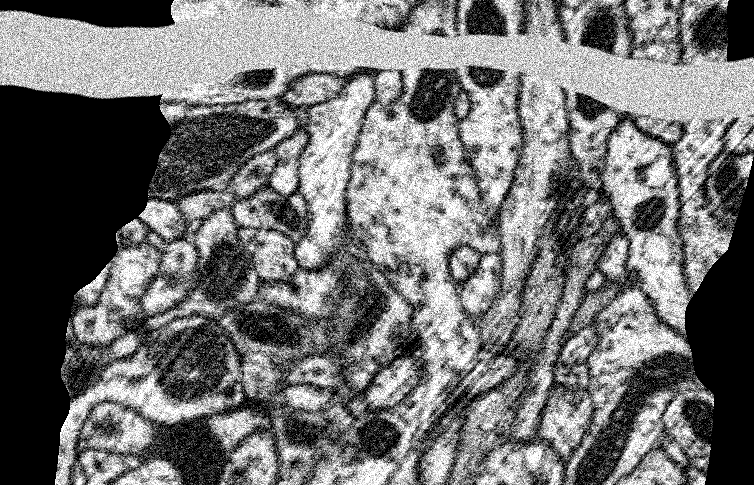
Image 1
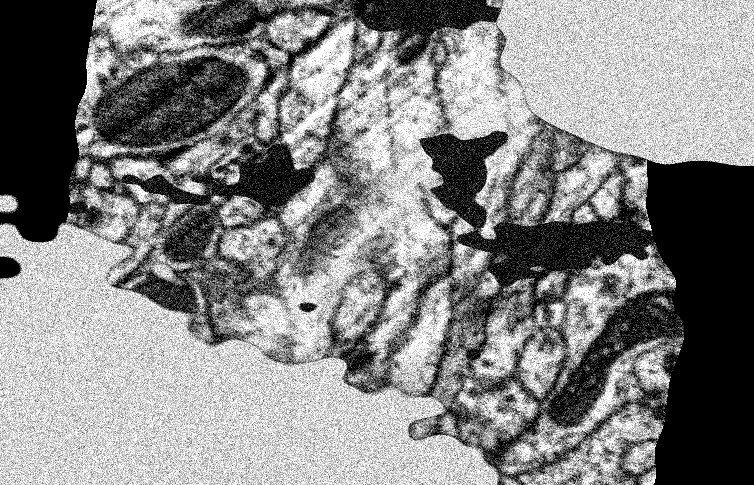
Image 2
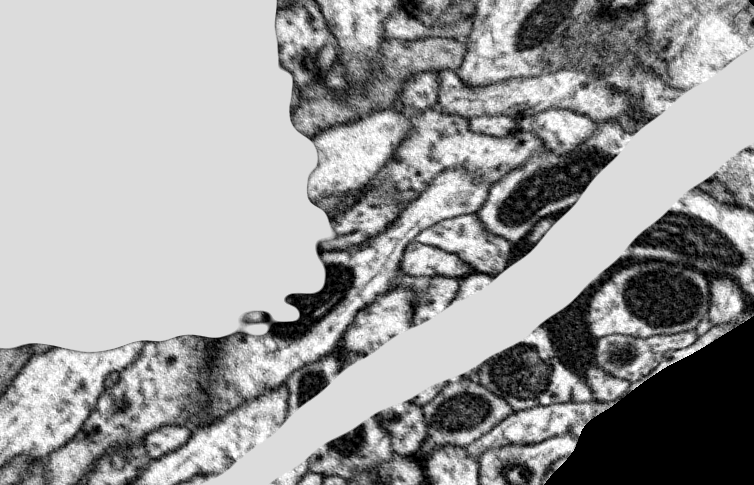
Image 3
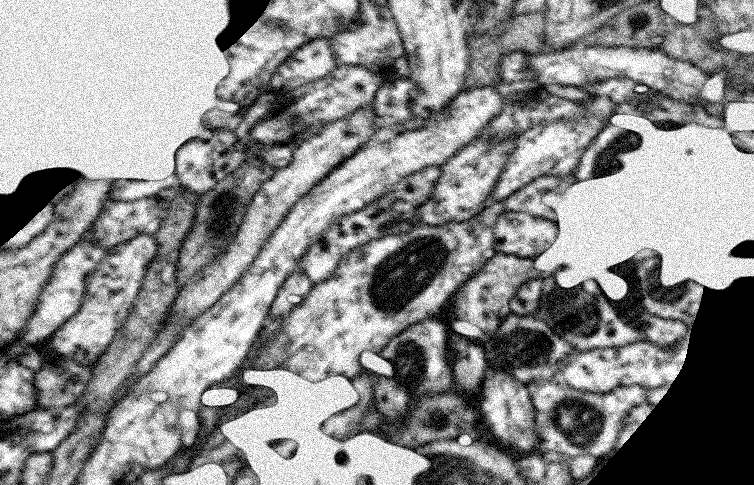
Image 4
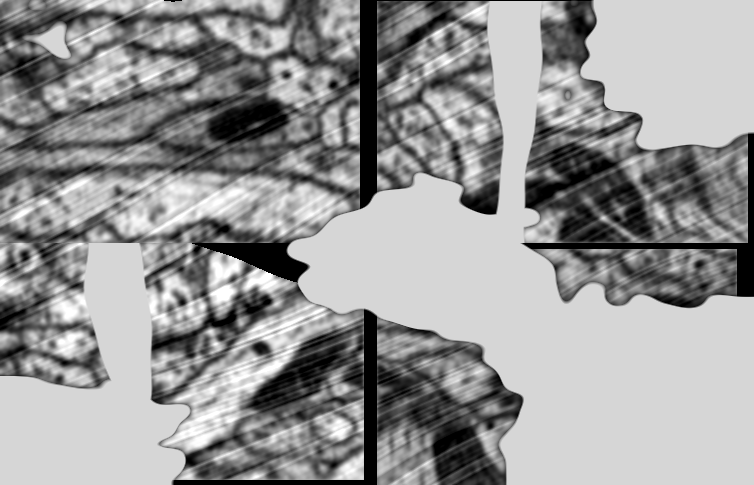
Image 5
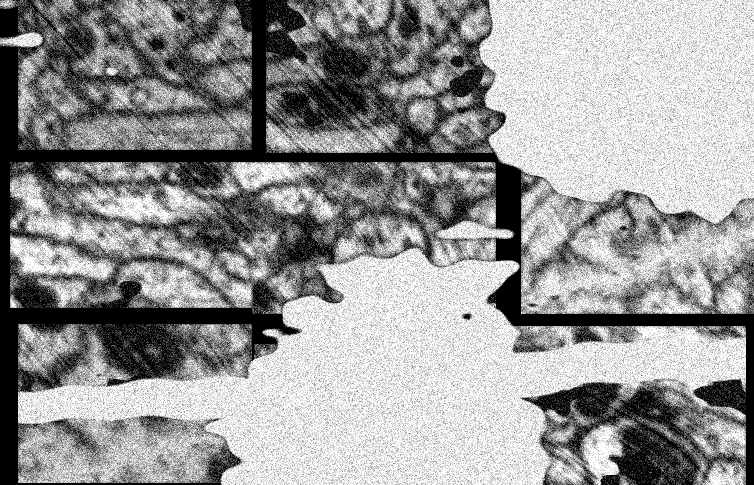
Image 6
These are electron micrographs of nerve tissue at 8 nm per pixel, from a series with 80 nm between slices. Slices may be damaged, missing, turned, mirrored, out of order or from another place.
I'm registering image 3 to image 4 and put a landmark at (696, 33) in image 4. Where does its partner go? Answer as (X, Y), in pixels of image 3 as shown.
(619, 53)

